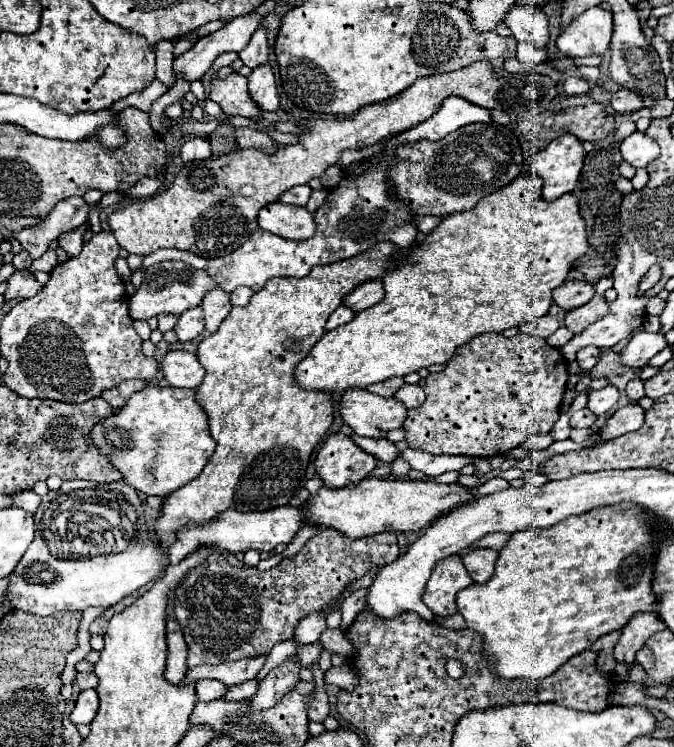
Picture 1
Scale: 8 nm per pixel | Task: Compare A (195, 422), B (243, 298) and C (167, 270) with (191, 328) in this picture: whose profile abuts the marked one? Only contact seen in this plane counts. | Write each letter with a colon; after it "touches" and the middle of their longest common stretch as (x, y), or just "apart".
A: apart
B: apart
C: touches (188, 309)

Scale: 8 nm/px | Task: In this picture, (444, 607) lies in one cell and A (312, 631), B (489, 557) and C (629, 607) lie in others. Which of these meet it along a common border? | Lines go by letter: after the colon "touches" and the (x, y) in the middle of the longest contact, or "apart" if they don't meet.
A: apart
B: touches (466, 569)
C: touches (458, 593)

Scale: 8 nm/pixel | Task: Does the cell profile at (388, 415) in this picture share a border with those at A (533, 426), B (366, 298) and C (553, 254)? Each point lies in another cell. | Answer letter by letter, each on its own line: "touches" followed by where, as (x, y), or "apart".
A: touches (405, 418)
B: apart
C: touches (354, 388)

